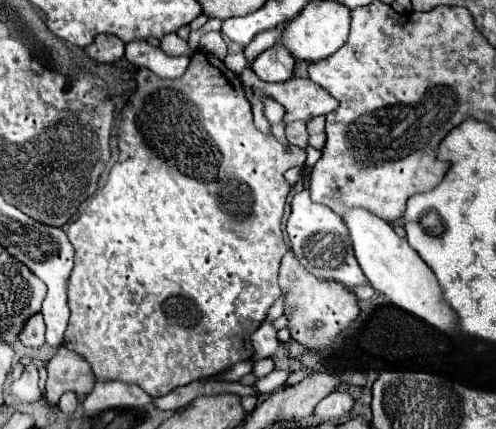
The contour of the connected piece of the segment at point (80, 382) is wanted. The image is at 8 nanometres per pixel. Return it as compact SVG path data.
M66 347L58 349L58 353L48 361L46 371L46 401L52 409L56 409L62 393L74 391L88 395L96 383L90 363Z

